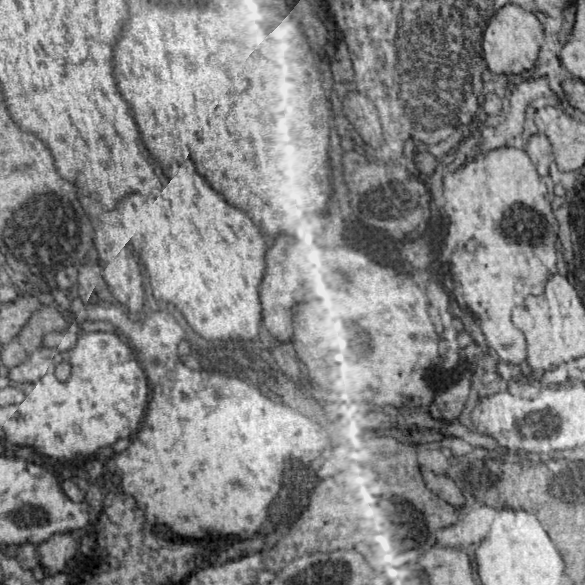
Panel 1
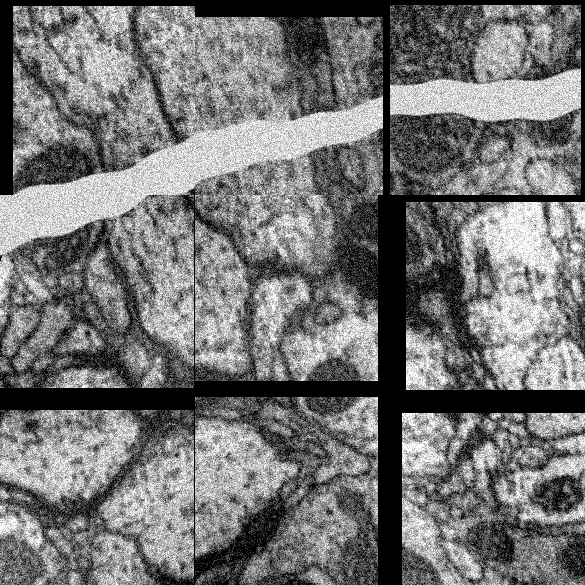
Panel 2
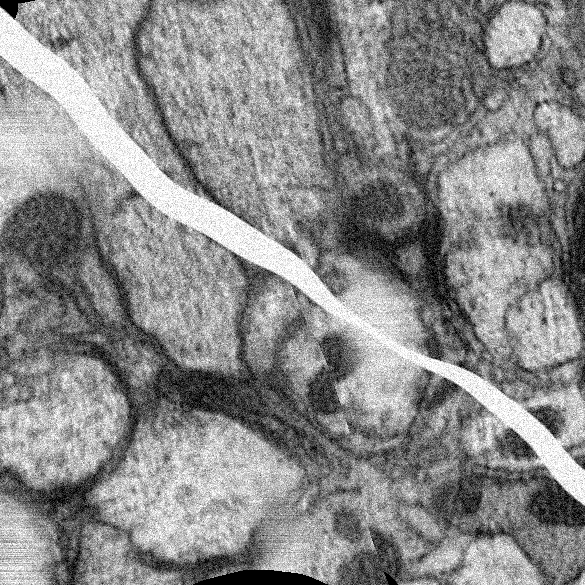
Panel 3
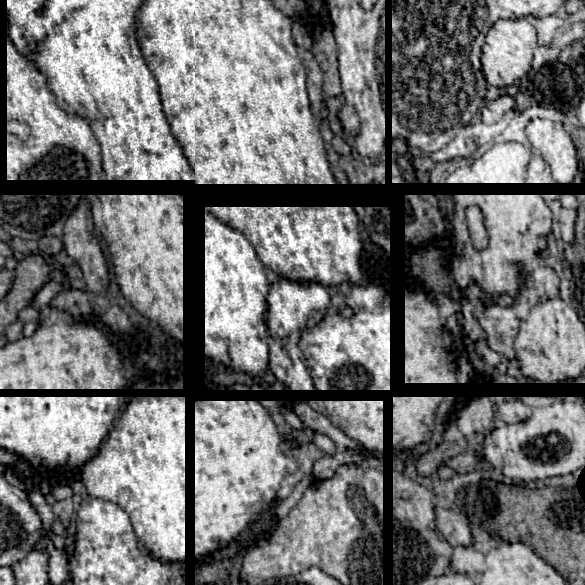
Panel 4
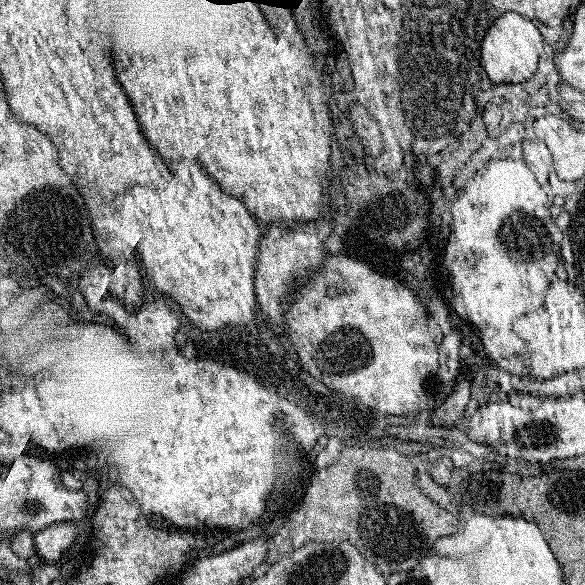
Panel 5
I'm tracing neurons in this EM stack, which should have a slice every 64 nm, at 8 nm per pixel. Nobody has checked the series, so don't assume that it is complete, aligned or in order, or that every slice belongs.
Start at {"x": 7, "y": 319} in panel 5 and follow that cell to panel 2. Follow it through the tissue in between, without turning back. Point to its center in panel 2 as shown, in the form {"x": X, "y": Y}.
{"x": 23, "y": 321}

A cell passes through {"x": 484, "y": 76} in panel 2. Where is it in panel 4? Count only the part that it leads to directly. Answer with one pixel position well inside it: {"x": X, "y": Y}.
{"x": 508, "y": 51}

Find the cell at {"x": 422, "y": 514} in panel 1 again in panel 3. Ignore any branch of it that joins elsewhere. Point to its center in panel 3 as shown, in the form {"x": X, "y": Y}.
{"x": 351, "y": 548}

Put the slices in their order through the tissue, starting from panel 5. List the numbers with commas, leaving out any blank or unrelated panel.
5, 1, 3, 2, 4

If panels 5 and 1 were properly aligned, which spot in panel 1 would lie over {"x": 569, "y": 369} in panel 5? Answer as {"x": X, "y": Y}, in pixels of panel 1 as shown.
{"x": 569, "y": 360}

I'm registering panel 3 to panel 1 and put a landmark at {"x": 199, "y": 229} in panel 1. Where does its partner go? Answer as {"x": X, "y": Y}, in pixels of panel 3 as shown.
{"x": 180, "y": 260}

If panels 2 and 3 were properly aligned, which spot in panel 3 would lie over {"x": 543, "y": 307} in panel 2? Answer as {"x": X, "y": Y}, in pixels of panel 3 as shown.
{"x": 525, "y": 250}

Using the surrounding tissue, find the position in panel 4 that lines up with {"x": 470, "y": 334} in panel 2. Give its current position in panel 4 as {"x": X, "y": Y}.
{"x": 463, "y": 295}

